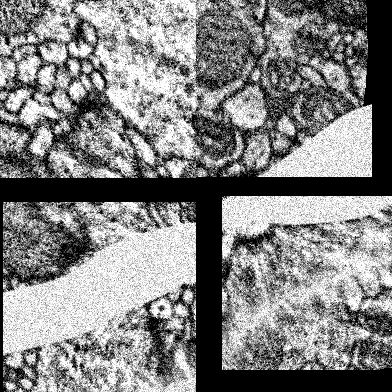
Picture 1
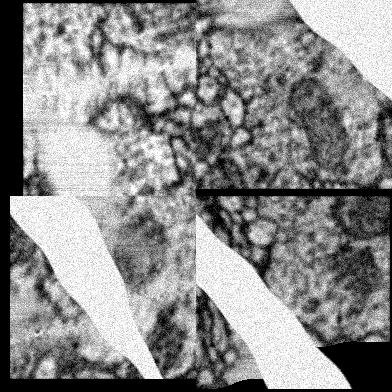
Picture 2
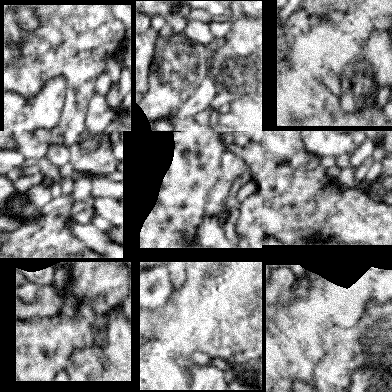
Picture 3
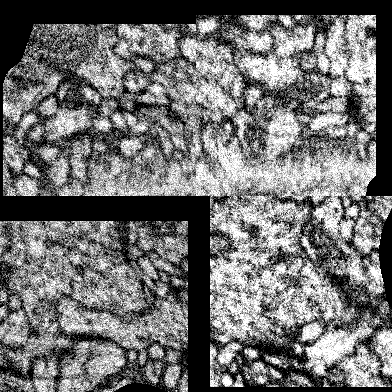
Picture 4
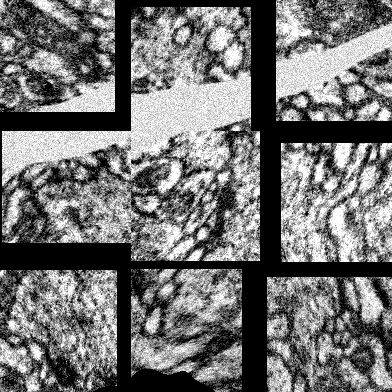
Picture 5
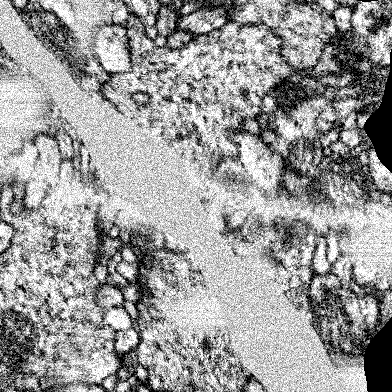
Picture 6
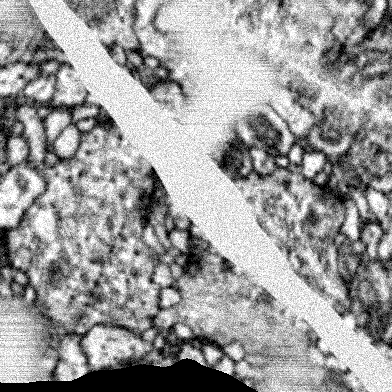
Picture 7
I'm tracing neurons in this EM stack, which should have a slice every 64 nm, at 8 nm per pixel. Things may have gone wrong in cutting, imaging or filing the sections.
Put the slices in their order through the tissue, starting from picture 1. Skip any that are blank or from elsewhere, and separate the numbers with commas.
1, 2, 6, 7, 5, 4, 3

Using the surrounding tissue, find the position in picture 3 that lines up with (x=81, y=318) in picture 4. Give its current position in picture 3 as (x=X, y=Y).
(x=40, y=104)

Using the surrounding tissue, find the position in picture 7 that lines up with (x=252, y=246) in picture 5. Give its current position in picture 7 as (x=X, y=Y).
(x=109, y=245)

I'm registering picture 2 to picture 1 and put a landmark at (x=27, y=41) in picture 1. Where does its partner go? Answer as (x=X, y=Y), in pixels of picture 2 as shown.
(x=161, y=44)

